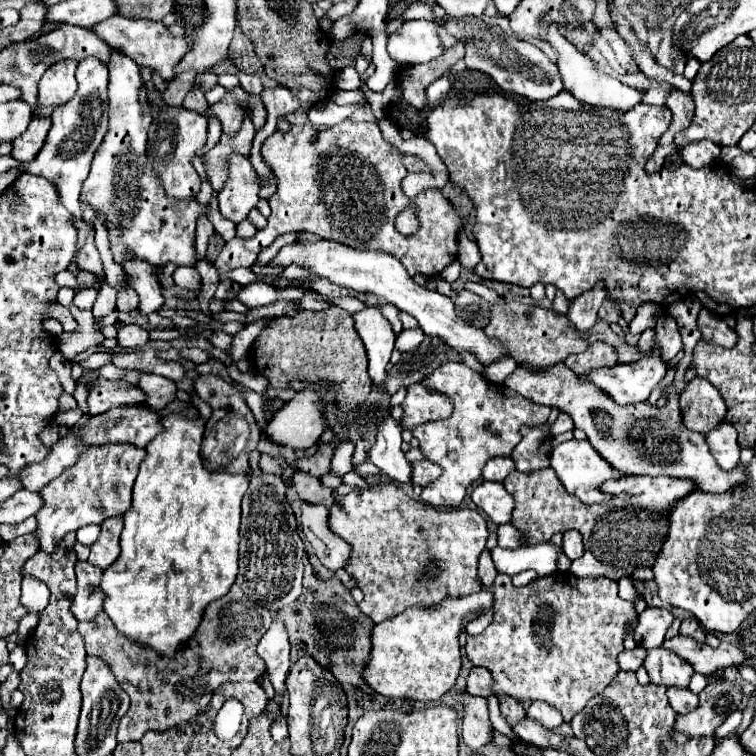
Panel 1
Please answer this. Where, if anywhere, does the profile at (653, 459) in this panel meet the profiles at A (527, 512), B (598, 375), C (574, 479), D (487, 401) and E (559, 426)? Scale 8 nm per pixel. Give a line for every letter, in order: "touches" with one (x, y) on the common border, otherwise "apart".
A: touches (664, 475)
B: touches (607, 394)
C: touches (603, 458)
D: touches (525, 397)
E: touches (570, 416)

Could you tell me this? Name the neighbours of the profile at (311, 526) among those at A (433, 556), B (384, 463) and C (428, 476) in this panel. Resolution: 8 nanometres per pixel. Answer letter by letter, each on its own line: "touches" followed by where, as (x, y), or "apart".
A: touches (340, 538)
B: apart
C: apart

